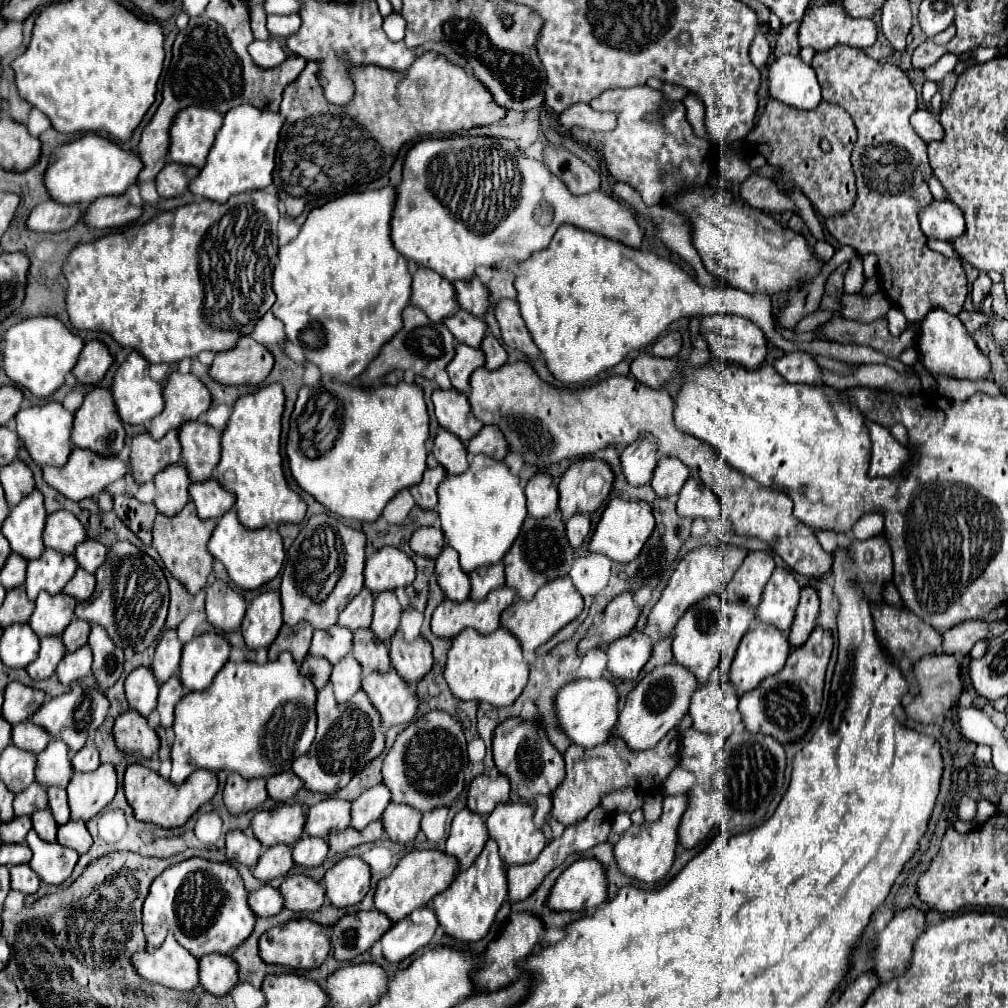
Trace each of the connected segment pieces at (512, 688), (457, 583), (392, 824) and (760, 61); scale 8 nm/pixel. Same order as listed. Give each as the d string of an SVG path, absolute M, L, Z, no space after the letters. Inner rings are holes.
M498 627L490 635L482 635L474 629L464 629L448 651L444 669L450 691L462 701L488 701L496 707L506 707L516 701L528 683L528 663L524 663L520 641L508 629Z
M446 545L436 559L434 571L438 575L438 585L448 599L466 601L470 597L470 577L466 571L462 571L456 549Z
M390 803L382 813L384 831L392 841L398 841L398 843L414 841L414 837L420 831L420 821L422 821L422 813L412 809L412 805Z
M760 35L760 37L752 43L749 50L751 61L759 70L767 65L770 53L772 53L772 47L770 47L770 43L768 43L765 35Z

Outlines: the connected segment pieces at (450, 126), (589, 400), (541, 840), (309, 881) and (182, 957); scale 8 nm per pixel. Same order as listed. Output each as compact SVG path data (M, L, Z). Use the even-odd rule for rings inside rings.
M426 51L416 57L408 71L390 71L368 65L352 69L352 77L356 95L348 105L332 105L326 101L318 81L316 63L308 63L304 73L300 73L300 77L288 85L288 91L284 91L280 113L286 117L286 123L280 131L280 143L276 151L274 185L278 189L278 197L286 203L286 213L290 217L298 217L306 203L316 199L318 203L326 203L342 195L362 191L366 185L390 171L398 151L408 141L428 135L458 135L472 127L490 125L506 117L506 109L492 101L492 93L474 77L474 73L450 63L442 53L436 51Z
M526 361L506 363L496 371L480 367L472 373L470 387L472 391L468 401L476 419L484 425L498 425L510 451L520 453L530 465L546 469L566 457L596 453L608 445L626 447L648 431L658 437L660 455L678 457L718 495L722 519L732 521L736 533L760 537L788 563L788 567L806 577L820 577L832 565L830 555L822 549L814 531L792 515L792 499L784 491L760 485L752 477L722 461L704 441L676 429L672 417L672 397L664 389L640 385L640 381L632 375L614 375L578 389L558 389L542 381Z
M498 803L486 823L488 823L488 835L498 841L500 857L504 857L506 865L522 865L534 861L548 843L546 835L536 827L534 807L530 807L528 803Z
M304 873L288 875L280 885L280 891L284 893L284 907L300 913L318 911L326 901L326 889L322 881L316 881Z
M166 937L166 941L152 951L136 953L132 963L144 979L168 989L190 991L200 981L198 959L174 941L174 937Z

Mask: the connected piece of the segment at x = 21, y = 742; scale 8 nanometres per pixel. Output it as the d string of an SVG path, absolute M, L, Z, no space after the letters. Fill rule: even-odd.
M30 719L18 723L12 729L12 743L16 747L20 747L20 749L28 749L28 751L40 753L48 745L48 741L50 741L50 733L44 727L34 725Z

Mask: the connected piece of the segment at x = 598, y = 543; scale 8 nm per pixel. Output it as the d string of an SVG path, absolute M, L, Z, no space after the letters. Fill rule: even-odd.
M614 497L606 505L606 509L604 509L604 513L596 525L596 531L590 539L588 549L592 553L604 553L612 561L628 563L628 561L638 557L638 553L644 547L646 539L650 537L652 529L654 529L654 515L652 515L650 503L646 503L646 501L624 501L622 497Z

